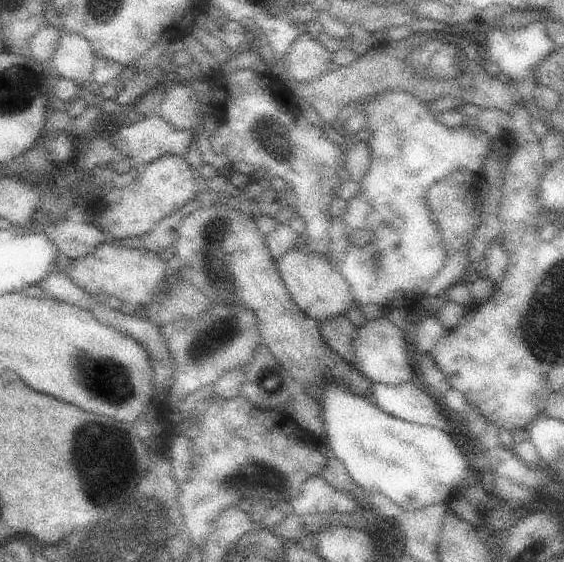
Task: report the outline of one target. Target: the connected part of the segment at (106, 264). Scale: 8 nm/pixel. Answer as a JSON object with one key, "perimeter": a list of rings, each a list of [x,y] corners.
{"perimeter":[[[104,241],[94,249],[94,253],[70,261],[64,273],[72,279],[72,283],[76,283],[92,297],[98,295],[116,297],[120,303],[130,303],[134,307],[140,307],[148,305],[154,299],[156,291],[166,285],[164,277],[168,269],[170,269],[168,263],[164,263],[158,253],[152,253],[148,249],[126,249],[112,241]]]}

